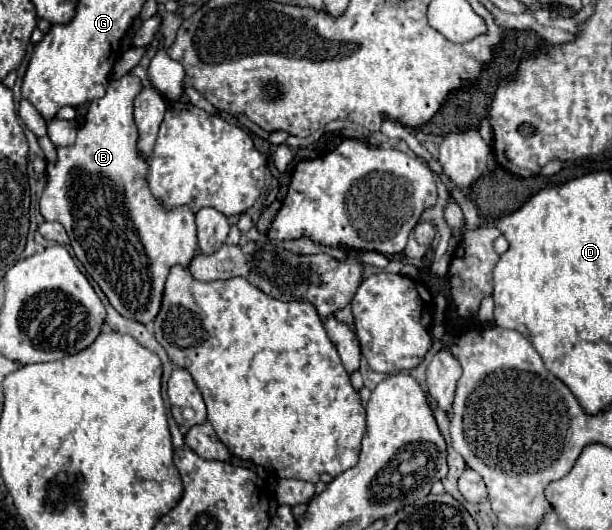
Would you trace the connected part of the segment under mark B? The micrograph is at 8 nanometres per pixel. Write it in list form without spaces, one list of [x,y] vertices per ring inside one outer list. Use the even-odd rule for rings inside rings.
[[[127,74],[119,80],[111,80],[105,96],[91,102],[85,124],[77,130],[75,144],[65,148],[57,146],[57,160],[47,164],[41,214],[45,220],[57,220],[65,226],[77,260],[105,292],[111,306],[125,318],[149,324],[161,308],[161,294],[169,268],[175,264],[189,266],[189,258],[193,258],[197,252],[197,230],[195,216],[189,206],[167,210],[149,190],[149,160],[137,148],[139,130],[135,128],[133,120],[133,100],[139,90],[141,80]]]

